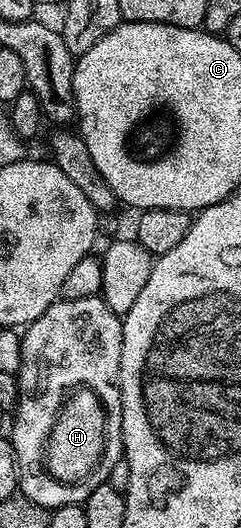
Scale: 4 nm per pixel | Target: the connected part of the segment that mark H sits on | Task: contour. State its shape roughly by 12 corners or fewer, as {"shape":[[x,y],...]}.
{"shape":[[90,389],[65,400],[45,449],[60,482],[86,480],[105,449]]}

